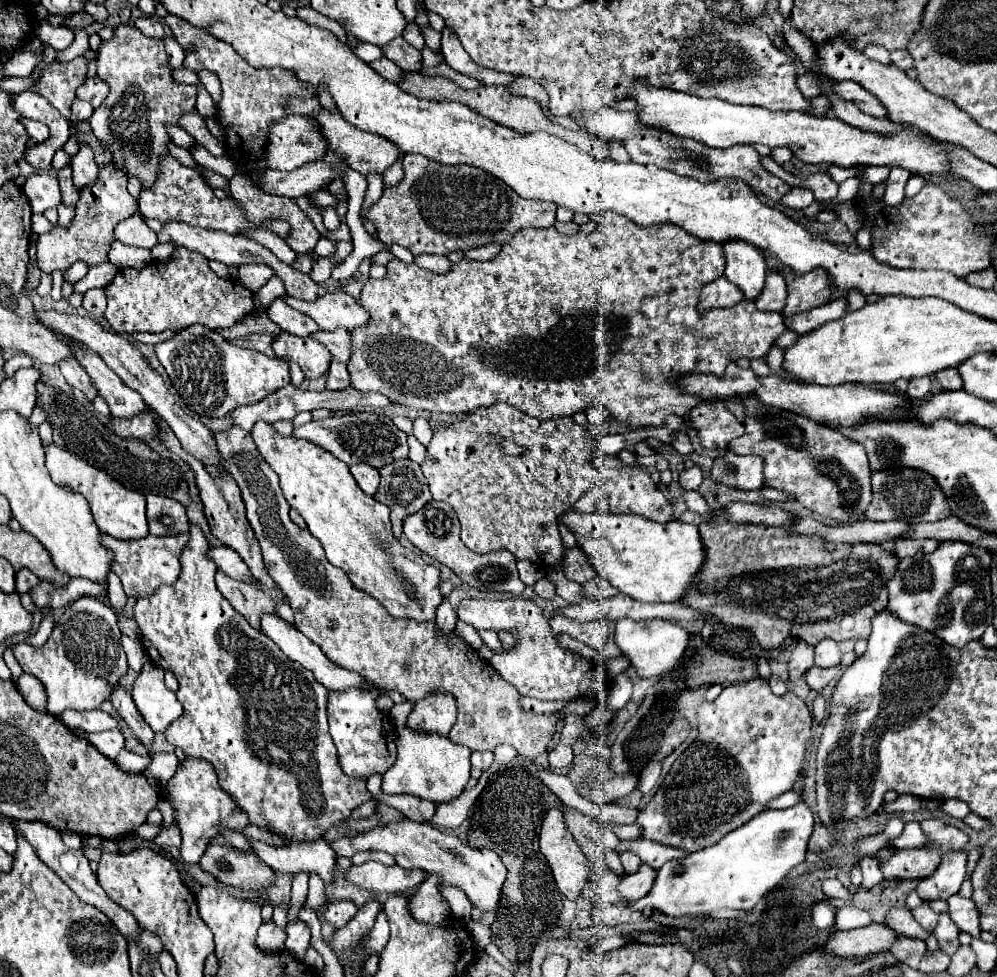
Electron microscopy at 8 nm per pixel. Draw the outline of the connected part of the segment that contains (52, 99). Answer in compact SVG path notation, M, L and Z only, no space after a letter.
M79 56L73 62L61 64L51 62L39 76L37 82L29 86L29 92L43 96L53 108L61 112L63 118L69 120L69 104L75 98L75 90L87 78L87 58Z

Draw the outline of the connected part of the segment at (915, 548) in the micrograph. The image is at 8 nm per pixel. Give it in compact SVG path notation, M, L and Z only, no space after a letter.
M901 538L895 542L895 556L901 560L905 556L915 556L917 552L933 552L937 548L937 540L915 540L915 538Z

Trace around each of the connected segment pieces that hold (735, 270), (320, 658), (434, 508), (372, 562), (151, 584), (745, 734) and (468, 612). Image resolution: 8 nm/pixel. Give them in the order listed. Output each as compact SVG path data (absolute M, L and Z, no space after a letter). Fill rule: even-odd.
M727 240L723 242L723 250L727 256L725 278L739 286L747 300L757 298L767 274L759 248L753 248L753 244L745 244L741 240Z
M261 614L261 630L263 634L267 634L291 660L299 662L303 668L311 670L317 676L317 682L321 682L325 688L333 688L333 690L341 690L341 688L351 688L357 684L367 684L361 676L355 676L355 672L349 672L337 664L333 664L317 644L313 644L307 636L303 636L295 626L291 626L289 622L285 622L283 618L279 618L277 614Z
M431 500L419 512L411 514L405 520L403 534L421 552L429 554L433 560L437 560L437 562L445 564L447 568L451 568L461 578L461 582L469 584L471 588L521 594L525 590L525 584L519 580L519 574L517 574L517 568L515 568L515 562L517 562L515 556L511 552L505 552L505 550L497 550L497 552L489 552L489 554L475 554L473 550L469 550L461 542L459 526L461 524L457 520L457 514L453 512L453 508L449 504Z
M259 422L257 426L253 426L251 438L263 460L281 478L281 490L285 500L303 516L309 532L321 542L325 556L333 566L345 570L359 590L365 590L367 594L377 598L389 612L393 612L395 618L413 618L417 622L427 622L435 618L435 608L437 604L441 604L443 598L443 594L439 592L439 570L433 564L427 564L419 554L409 552L399 544L391 530L389 508L361 492L345 462L341 462L327 450L319 448L317 444L311 444L309 440L301 440L295 436L285 438L277 434L273 426L267 422Z
M101 532L101 546L113 554L111 570L121 578L127 596L149 596L161 584L173 584L179 578L181 548L187 542L187 534L177 536L151 536L139 540L115 540L113 536Z
M765 678L723 688L715 702L705 702L699 706L697 740L675 760L657 794L637 814L637 824L643 830L643 838L681 848L685 852L695 852L717 844L725 834L767 810L767 804L773 798L793 788L803 770L809 738L811 712L793 692L775 696Z
M465 598L457 608L457 618L487 630L511 630L517 636L517 644L513 649L492 657L491 666L511 682L521 696L537 698L537 700L575 700L581 696L599 696L607 690L610 676L599 664L587 664L587 660L573 656L557 646L553 640L553 632L549 628L547 616L543 610L523 598L509 598L509 600L475 600Z

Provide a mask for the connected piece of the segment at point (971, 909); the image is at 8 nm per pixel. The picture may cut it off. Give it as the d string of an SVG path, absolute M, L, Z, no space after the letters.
M955 894L947 900L947 904L949 904L949 916L957 924L957 928L961 932L971 934L973 938L979 938L979 934L981 934L979 912L977 912L977 906L973 904L973 900L965 900Z

